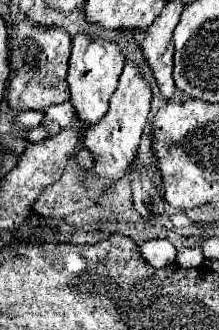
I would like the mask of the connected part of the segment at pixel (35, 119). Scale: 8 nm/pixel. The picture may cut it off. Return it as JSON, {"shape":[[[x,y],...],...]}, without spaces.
{"shape":[[[24,110],[24,112],[16,118],[16,124],[24,126],[24,128],[36,128],[36,126],[40,126],[42,118],[44,118],[42,112],[36,112],[36,110],[30,110],[30,112],[28,112],[28,110]]]}

